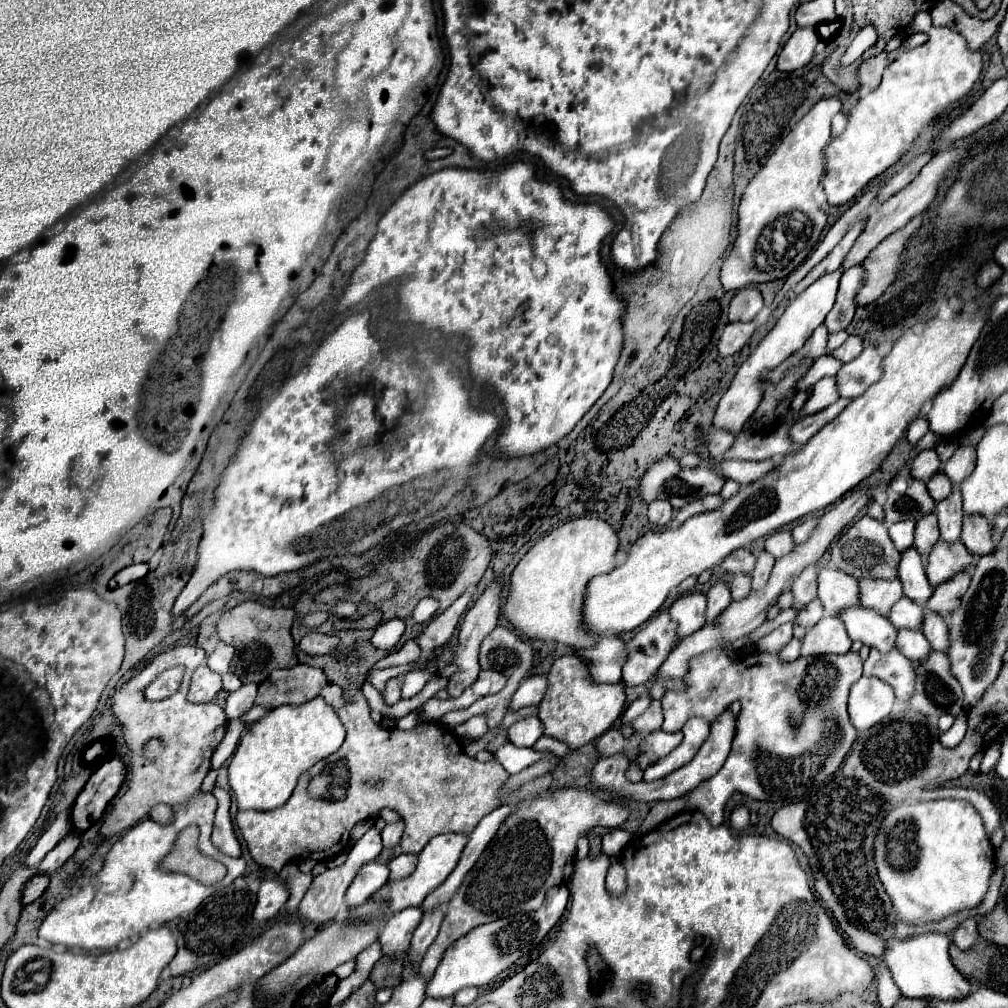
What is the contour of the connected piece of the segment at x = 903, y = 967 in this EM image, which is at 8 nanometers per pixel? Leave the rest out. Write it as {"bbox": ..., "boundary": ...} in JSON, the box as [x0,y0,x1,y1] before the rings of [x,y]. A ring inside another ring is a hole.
{"bbox":[883,934,971,1000],"boundary":[[[917,934],[907,940],[889,940],[883,962],[893,974],[893,982],[907,998],[937,998],[961,1000],[971,994],[971,982],[961,976],[949,958],[949,938],[945,934]]]}

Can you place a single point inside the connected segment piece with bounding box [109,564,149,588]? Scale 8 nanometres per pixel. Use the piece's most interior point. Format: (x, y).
(137, 571)

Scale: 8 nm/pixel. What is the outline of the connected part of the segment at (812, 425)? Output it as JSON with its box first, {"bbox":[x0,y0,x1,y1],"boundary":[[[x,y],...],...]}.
{"bbox":[789,400,847,446],"boundary":[[[837,400],[835,404],[831,404],[829,408],[813,414],[813,416],[805,416],[801,420],[797,420],[791,430],[789,430],[789,438],[793,440],[793,446],[803,446],[811,436],[815,436],[827,422],[831,422],[843,408],[847,406],[847,400]]]}

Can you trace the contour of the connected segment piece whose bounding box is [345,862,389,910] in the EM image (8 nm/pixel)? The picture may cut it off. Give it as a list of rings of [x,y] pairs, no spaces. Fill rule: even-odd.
[[[379,862],[363,864],[357,876],[353,878],[351,886],[347,888],[347,894],[345,894],[347,910],[353,910],[363,902],[367,902],[379,888],[387,884],[387,878],[389,878],[389,870],[385,864],[379,864]]]

